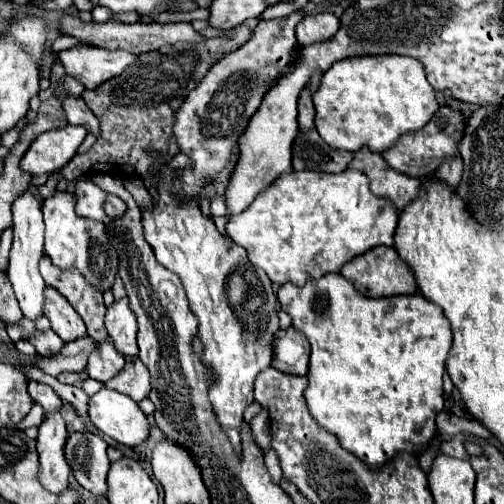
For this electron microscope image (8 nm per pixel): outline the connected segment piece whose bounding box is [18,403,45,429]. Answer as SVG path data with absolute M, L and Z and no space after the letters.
M34 403L28 415L20 422L18 429L27 429L28 427L38 427L44 417L44 410L38 403Z

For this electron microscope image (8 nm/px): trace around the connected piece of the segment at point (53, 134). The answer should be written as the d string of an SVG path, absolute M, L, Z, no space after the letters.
M66 125L62 129L54 129L42 133L34 139L30 149L26 151L20 167L30 175L44 175L62 169L78 151L86 137L84 127Z

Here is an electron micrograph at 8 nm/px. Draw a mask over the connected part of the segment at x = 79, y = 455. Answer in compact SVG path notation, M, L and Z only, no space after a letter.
M88 431L70 433L64 447L64 457L76 481L94 495L106 495L106 473L110 469L106 449L106 441Z

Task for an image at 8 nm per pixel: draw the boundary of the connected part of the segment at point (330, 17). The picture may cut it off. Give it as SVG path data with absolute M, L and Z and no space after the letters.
M316 13L316 15L306 15L298 27L296 27L296 39L300 47L328 41L332 35L336 35L340 27L340 21L334 13Z

